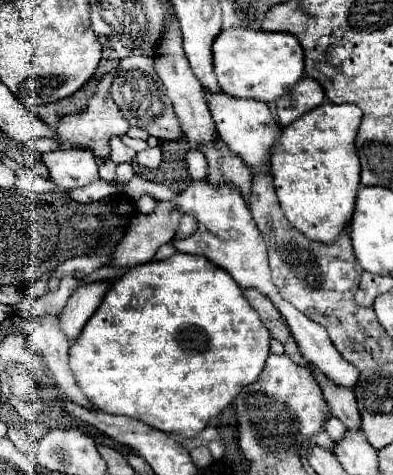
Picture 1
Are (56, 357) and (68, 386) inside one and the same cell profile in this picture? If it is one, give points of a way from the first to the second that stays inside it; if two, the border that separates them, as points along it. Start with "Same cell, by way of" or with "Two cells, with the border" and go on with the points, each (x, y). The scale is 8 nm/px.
Same cell, by way of (60, 372)

